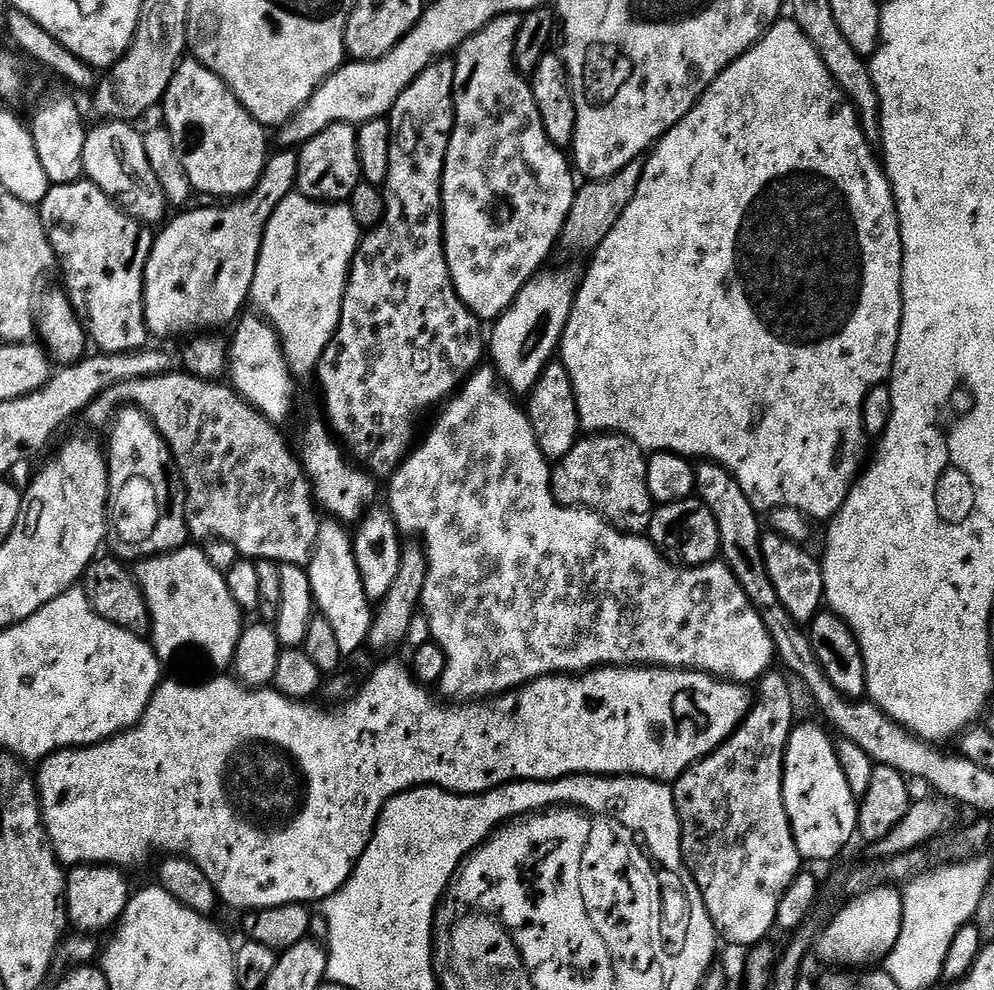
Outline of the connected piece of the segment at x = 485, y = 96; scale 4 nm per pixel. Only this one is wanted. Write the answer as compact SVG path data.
M519 15L499 16L497 20L491 20L481 32L471 36L465 44L461 44L454 56L456 73L454 74L454 94L452 97L454 98L454 111L456 113L454 114L454 130L446 150L446 162L444 163L442 186L440 187L442 206L444 207L444 249L446 250L446 262L450 270L452 285L458 298L481 322L499 320L500 315L512 305L516 295L528 285L529 280L547 265L544 263L547 262L552 248L554 252L557 247L560 234L564 231L564 223L570 214L570 206L574 206L578 187L578 180L574 175L574 168L569 157L561 149L556 148L554 142L550 142L550 138L546 138L546 130L542 126L541 115L538 114L538 108L534 102L531 83L516 71L516 64L512 61L514 42L518 38L520 22L521 17Z

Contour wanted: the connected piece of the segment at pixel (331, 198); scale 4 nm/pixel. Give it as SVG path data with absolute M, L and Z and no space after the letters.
M332 124L299 149L296 188L299 195L321 202L344 202L362 183L358 158L358 128L354 124Z

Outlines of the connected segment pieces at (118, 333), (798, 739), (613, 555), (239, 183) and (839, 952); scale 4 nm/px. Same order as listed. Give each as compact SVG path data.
M87 178L72 184L52 184L38 211L59 271L64 271L67 295L77 305L84 304L91 343L93 340L100 352L138 352L149 347L144 320L144 271L152 252L153 229L128 215Z
M797 723L788 739L784 751L784 805L790 818L792 837L805 861L832 860L851 842L852 836L854 840L857 835L856 823L860 813L857 793L850 790L846 774L842 774L834 740L816 724Z
M481 366L460 385L458 391L435 413L436 421L432 424L432 429L424 436L424 444L417 443L415 447L409 451L408 455L396 465L391 473L392 481L388 484L388 508L390 519L397 529L405 537L420 538L416 536L424 536L422 539L422 547L424 553L428 556L428 569L426 570L425 582L422 586L420 608L429 623L429 634L431 643L438 645L442 650L445 658L445 666L442 670L442 676L438 681L439 695L447 698L452 702L471 702L481 698L491 698L499 696L502 692L511 692L513 688L520 688L523 684L529 684L531 680L537 680L543 676L551 676L553 674L579 674L589 671L593 668L603 668L608 665L612 666L663 666L666 668L688 668L691 672L709 672L711 676L717 678L727 678L735 683L745 686L751 685L753 682L759 681L765 672L773 667L774 661L777 659L776 647L770 638L770 634L766 630L766 626L762 622L762 618L758 614L758 610L746 598L746 594L742 590L742 586L738 586L738 578L734 578L734 574L723 562L713 562L711 564L701 564L699 568L689 568L687 566L677 566L662 555L651 540L640 534L629 534L620 532L618 529L607 524L598 513L590 511L588 508L565 508L563 504L558 504L552 497L552 473L549 465L545 463L542 450L538 446L538 442L534 438L534 430L528 421L528 413L523 407L520 408L511 400L513 397L498 383L498 373L495 367Z
M195 58L181 60L174 78L170 78L170 86L162 101L163 108L163 127L168 129L170 138L174 142L178 162L182 162L186 178L190 178L193 193L200 195L201 192L204 196L228 196L224 198L244 198L256 189L262 178L262 170L268 165L269 133L264 125L258 123L245 110L221 76L214 74Z
M899 887L865 888L863 892L855 893L823 925L822 931L816 937L814 956L817 956L822 963L828 964L824 966L835 966L840 970L860 970L865 966L879 965L888 959L890 950L894 950L898 942L903 913L904 897Z

